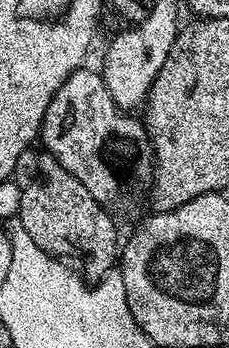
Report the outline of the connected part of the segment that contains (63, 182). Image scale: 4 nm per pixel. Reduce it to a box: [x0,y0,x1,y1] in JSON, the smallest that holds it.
[16,156,120,279]

